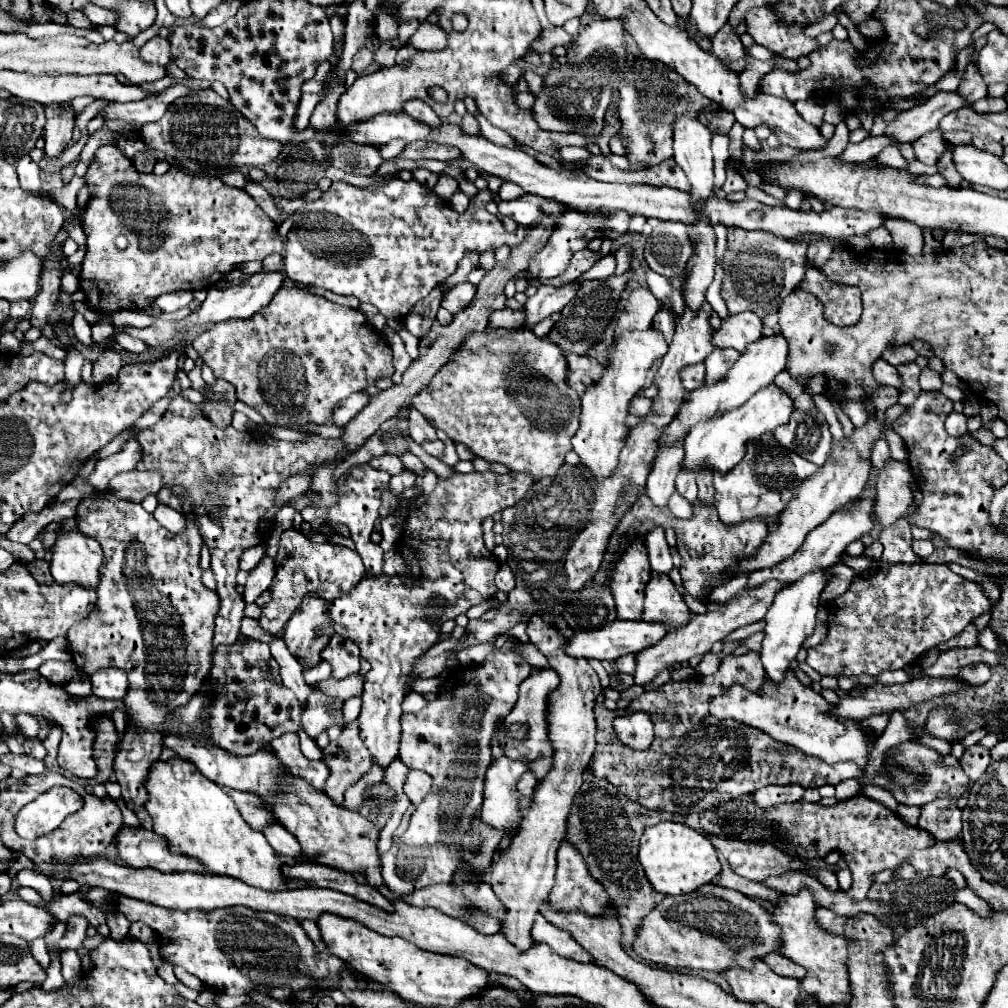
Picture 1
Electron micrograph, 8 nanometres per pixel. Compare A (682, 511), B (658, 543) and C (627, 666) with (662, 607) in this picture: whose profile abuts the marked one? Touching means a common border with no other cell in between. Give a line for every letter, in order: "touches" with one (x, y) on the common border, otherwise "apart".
A: apart
B: touches (659, 572)
C: apart

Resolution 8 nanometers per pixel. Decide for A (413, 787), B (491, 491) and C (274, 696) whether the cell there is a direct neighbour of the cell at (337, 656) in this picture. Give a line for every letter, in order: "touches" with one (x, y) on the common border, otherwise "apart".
A: apart
B: touches (352, 641)
C: apart

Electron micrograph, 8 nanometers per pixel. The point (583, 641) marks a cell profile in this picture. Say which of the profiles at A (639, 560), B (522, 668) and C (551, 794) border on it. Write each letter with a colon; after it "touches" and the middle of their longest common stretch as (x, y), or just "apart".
A: touches (628, 619)
B: apart
C: touches (571, 655)

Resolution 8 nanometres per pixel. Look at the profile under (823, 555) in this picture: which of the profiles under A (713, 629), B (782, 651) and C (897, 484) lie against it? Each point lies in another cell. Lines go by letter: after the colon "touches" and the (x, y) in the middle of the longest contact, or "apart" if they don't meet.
A: touches (765, 582)
B: touches (807, 574)
C: touches (874, 513)

